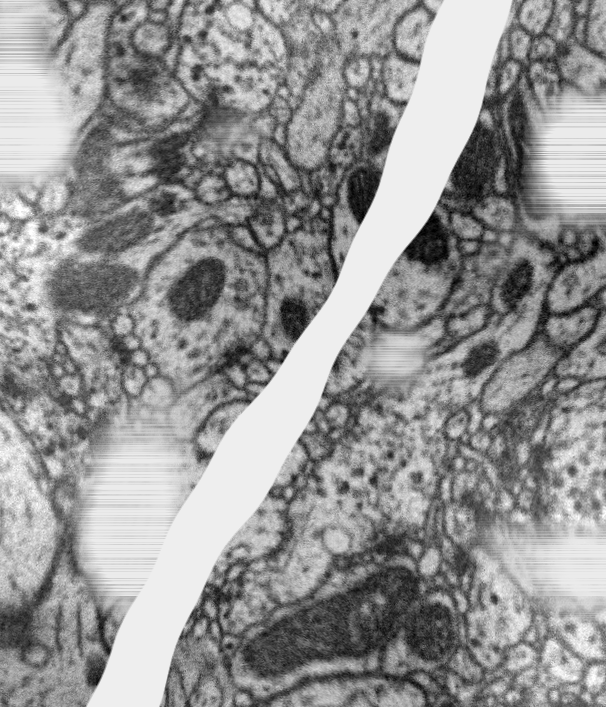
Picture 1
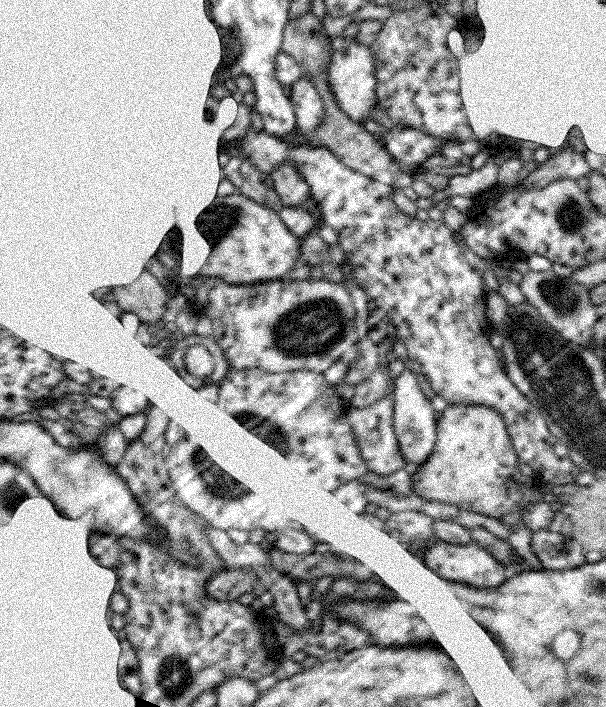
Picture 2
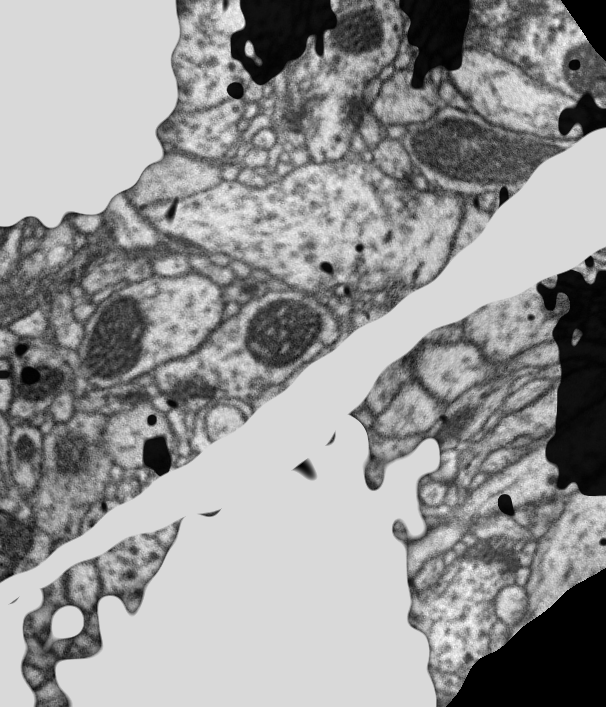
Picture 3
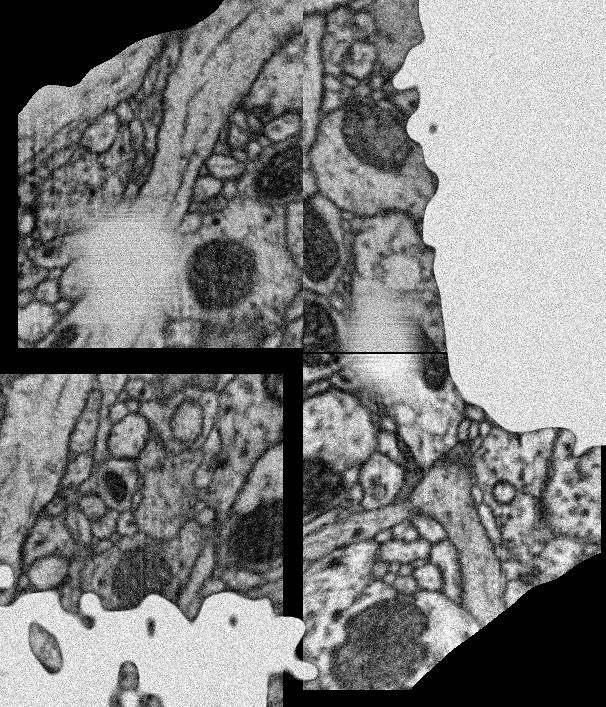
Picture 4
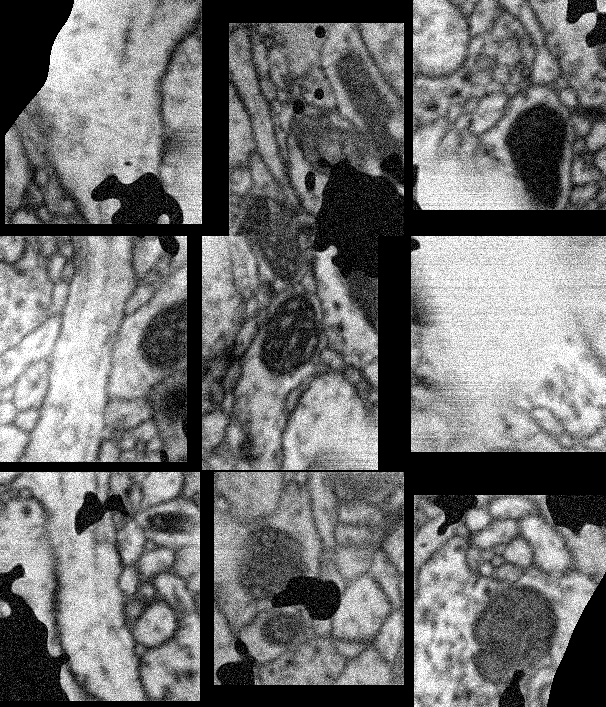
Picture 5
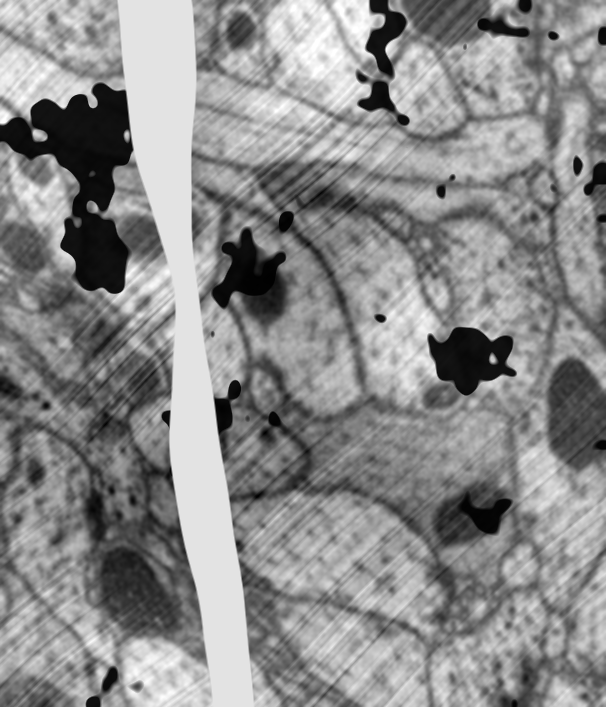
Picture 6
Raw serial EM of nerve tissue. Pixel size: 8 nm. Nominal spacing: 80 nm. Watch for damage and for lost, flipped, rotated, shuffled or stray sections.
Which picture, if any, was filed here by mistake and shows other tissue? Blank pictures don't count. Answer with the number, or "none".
6

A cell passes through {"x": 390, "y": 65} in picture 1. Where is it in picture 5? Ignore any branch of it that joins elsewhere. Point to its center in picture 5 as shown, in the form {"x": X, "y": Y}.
{"x": 359, "y": 616}

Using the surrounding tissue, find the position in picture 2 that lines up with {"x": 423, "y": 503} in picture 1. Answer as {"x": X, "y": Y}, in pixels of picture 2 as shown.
{"x": 461, "y": 264}

